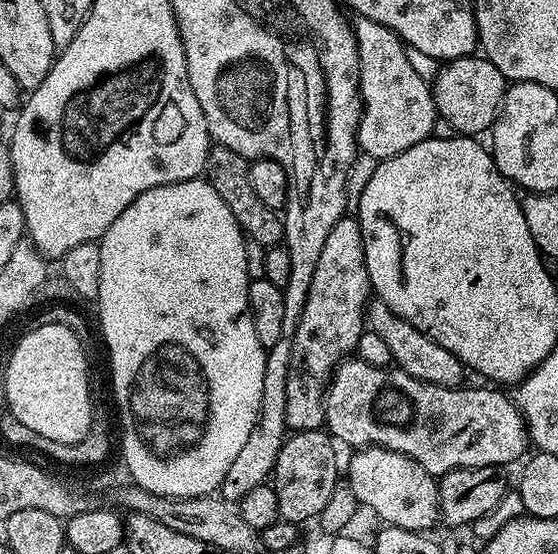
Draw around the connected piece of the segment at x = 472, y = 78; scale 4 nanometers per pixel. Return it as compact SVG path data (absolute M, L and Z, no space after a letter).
M472 55L440 64L430 87L435 111L442 124L444 121L451 128L448 130L456 134L475 137L486 134L495 124L508 84L507 78L501 75L501 71L497 71L497 67L493 67L489 57Z

